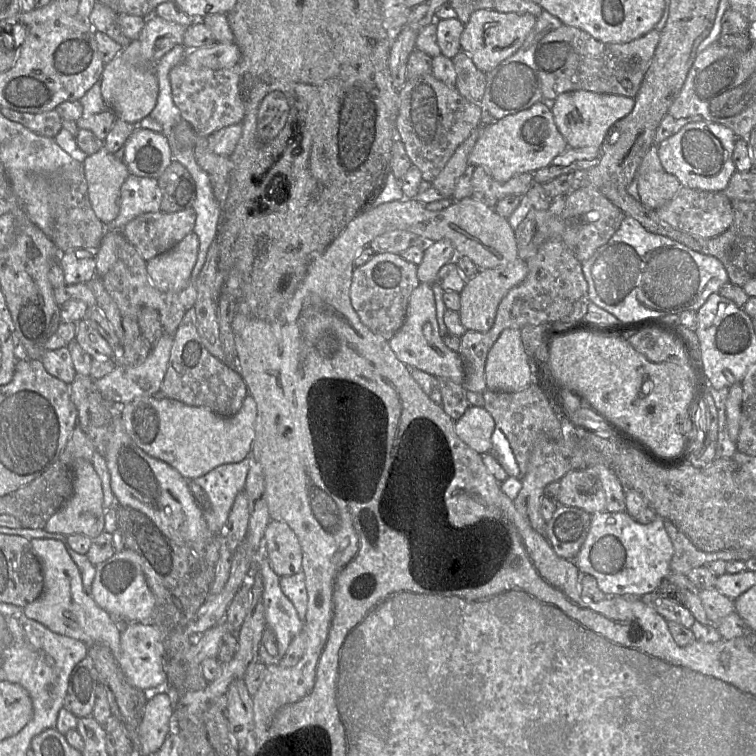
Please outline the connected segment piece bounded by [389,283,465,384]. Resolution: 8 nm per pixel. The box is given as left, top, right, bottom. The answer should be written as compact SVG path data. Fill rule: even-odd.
M420 283L410 295L405 320L401 328L389 340L389 346L397 359L409 368L417 368L435 377L464 384L465 372L460 355L449 349L439 334L435 297L432 284Z

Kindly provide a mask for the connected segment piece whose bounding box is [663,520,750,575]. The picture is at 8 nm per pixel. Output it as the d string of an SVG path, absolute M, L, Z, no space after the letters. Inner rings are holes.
M664 520L664 529L673 545L673 556L670 562L670 570L675 573L687 574L691 569L704 566L708 562L722 561L746 561L750 562L747 551L719 551L704 552L697 549L686 535L679 530L674 523Z

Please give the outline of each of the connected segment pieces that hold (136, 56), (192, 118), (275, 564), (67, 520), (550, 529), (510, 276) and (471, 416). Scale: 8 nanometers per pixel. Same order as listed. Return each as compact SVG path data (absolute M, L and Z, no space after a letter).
M151 15L146 18L145 26L139 37L132 40L130 44L123 48L122 51L113 58L109 63L104 65L101 83L101 95L107 109L111 110L117 119L129 122L137 127L138 123L145 117L149 116L156 105L159 93L159 83L156 73L158 61L176 45L183 44L186 27L165 20L157 15Z
M184 61L169 72L172 98L181 118L188 122L197 135L208 138L212 133L237 123L244 117L240 95L240 65L224 69L194 69Z
M270 520L264 533L263 553L280 578L301 571L302 551L299 540L284 522Z
M78 458L71 464L73 493L63 507L58 510L46 523L45 531L61 533L69 536L81 534L94 539L104 531L103 489L102 482L91 461Z
M557 505L552 518L546 523L546 538L559 557L575 559L588 534L590 518L591 514L580 508Z
M519 258L510 264L493 269L479 270L478 268L478 273L466 280L466 284L460 292L461 306L458 313L465 329L480 333L488 332L494 324L501 300L513 287L519 285L527 274L527 263Z
M469 406L461 418L455 422L457 436L480 455L490 452L491 436L495 427L491 414L484 407L477 406Z

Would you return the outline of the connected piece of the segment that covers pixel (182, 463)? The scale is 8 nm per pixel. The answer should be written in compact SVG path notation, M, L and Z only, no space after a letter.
M247 395L240 410L231 417L222 417L209 408L190 406L170 398L139 397L120 406L120 414L128 435L149 456L166 462L186 480L194 480L223 464L233 464L250 457L255 435L257 407L251 395Z

